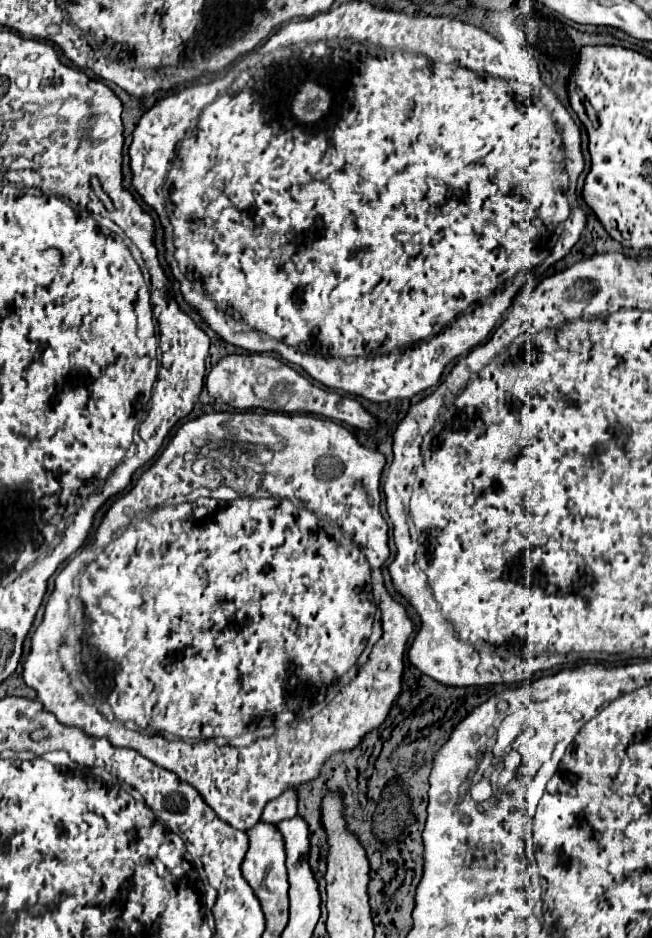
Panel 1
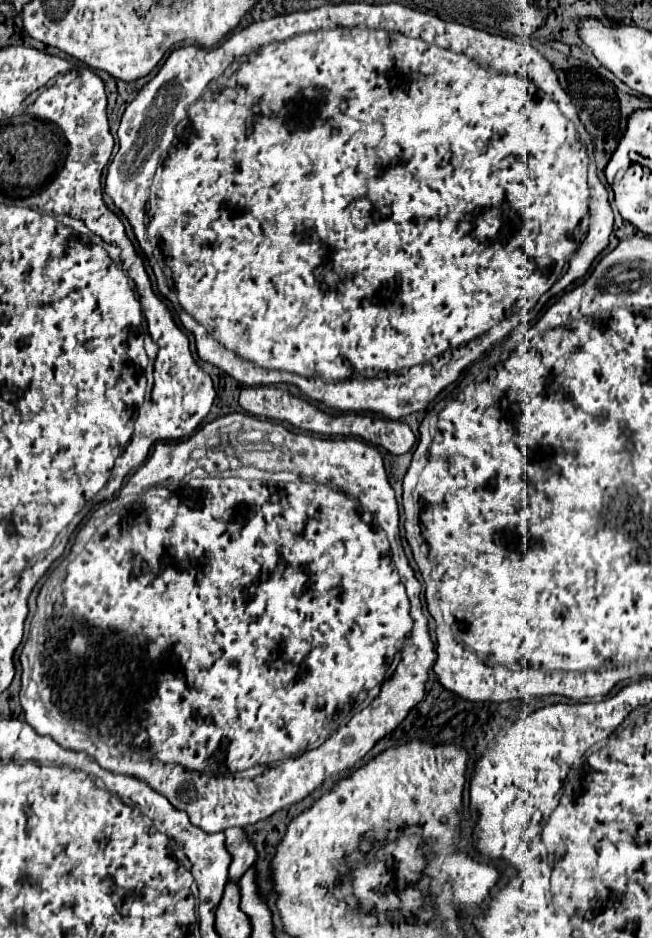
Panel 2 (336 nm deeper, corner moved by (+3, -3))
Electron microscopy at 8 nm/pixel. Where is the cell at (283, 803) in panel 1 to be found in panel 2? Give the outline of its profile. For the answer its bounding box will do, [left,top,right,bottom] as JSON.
[224,827,256,881]

